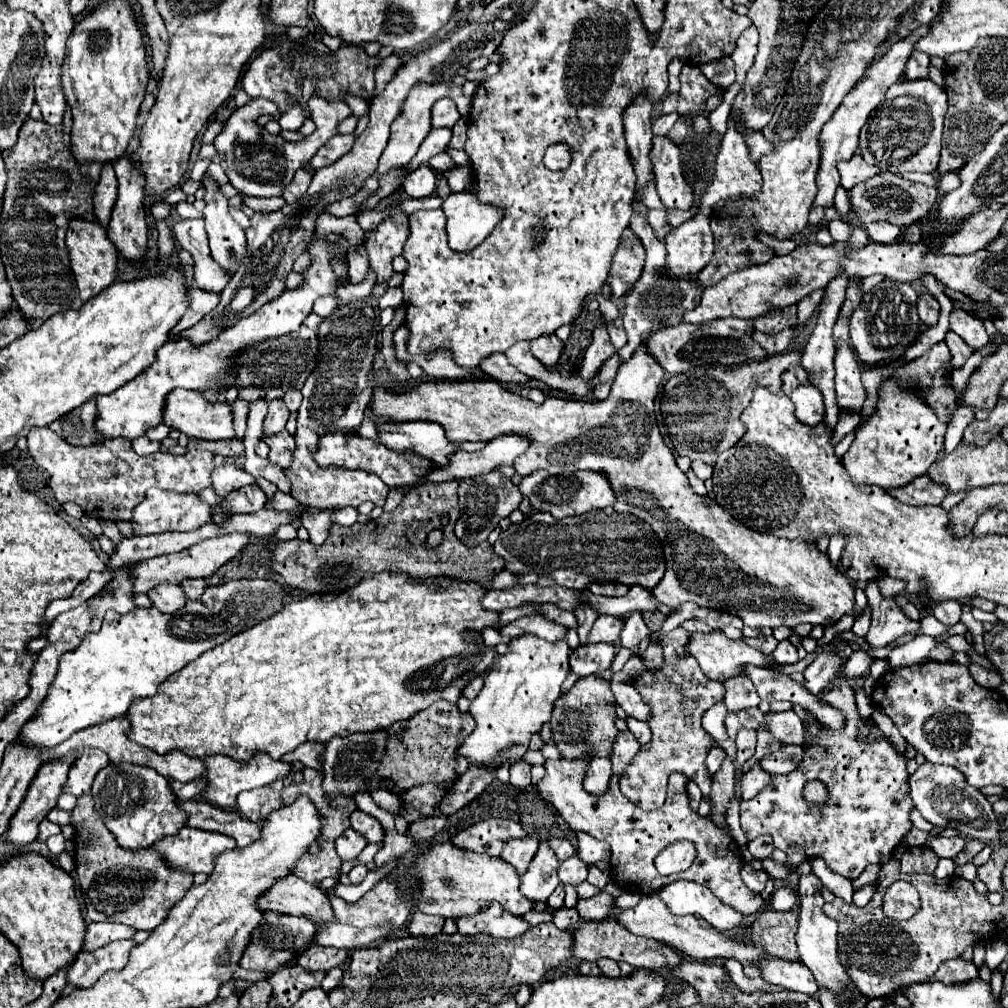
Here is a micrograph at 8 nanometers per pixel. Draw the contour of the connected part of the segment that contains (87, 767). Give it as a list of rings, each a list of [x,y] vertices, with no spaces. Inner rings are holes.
[[[84,748],[68,772],[64,792],[74,796],[84,796],[90,792],[94,776],[108,764],[108,756],[102,750]]]

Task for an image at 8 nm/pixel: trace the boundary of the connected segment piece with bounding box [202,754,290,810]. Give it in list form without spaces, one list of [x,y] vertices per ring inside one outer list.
[[[216,754],[216,756],[204,758],[204,764],[208,766],[208,774],[204,774],[208,786],[204,788],[202,798],[206,802],[210,802],[212,806],[222,808],[222,810],[232,810],[236,806],[236,796],[240,792],[272,784],[276,778],[288,776],[288,772],[290,772],[290,764],[280,762],[280,760],[272,760],[268,754],[256,754],[248,764],[240,764],[240,762],[234,762],[232,758],[228,758],[228,756]]]

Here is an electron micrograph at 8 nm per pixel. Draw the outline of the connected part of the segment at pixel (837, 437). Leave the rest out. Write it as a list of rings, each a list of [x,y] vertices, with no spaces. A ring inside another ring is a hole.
[[[848,412],[840,414],[840,420],[838,420],[838,424],[834,428],[834,434],[832,434],[832,444],[838,444],[846,434],[854,432],[856,424],[858,424],[858,414],[854,414],[854,416],[848,414]]]

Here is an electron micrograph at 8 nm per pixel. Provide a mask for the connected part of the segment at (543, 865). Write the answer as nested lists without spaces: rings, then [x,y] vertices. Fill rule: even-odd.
[[[540,842],[532,866],[520,880],[522,880],[520,884],[522,894],[532,902],[546,902],[548,896],[556,890],[556,886],[560,884],[558,860],[554,852],[546,846],[546,842]]]

